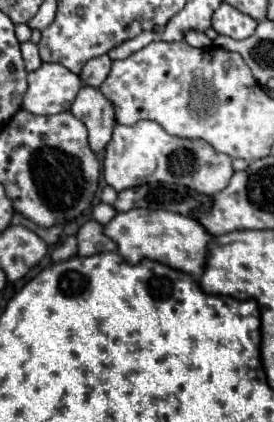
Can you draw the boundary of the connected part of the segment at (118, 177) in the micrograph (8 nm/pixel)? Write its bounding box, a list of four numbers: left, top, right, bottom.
[104,121,232,195]

